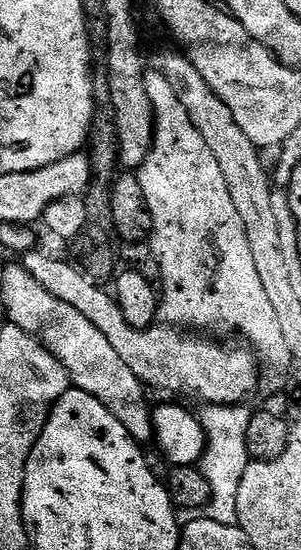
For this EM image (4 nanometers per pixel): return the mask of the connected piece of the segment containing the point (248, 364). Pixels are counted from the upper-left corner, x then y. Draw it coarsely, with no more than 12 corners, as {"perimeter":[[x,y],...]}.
{"perimeter":[[41,249],[20,263],[80,309],[147,388],[245,404],[245,342],[169,325],[141,331],[113,294]]}

